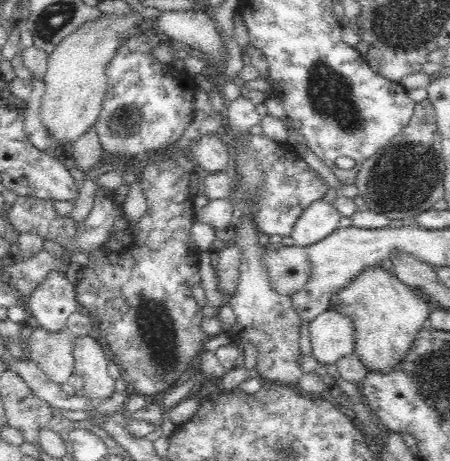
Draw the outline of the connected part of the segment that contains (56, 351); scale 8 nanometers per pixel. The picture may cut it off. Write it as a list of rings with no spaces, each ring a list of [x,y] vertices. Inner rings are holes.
[[[40,325],[27,331],[25,348],[29,359],[33,360],[53,383],[63,385],[71,374],[75,373],[76,337],[67,331],[67,325],[57,331],[43,329]]]

